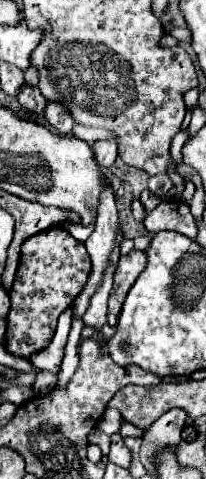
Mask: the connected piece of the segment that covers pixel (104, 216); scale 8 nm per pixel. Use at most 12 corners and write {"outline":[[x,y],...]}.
{"outline":[[114,193],[100,197],[94,233],[86,239],[92,271],[74,299],[72,317],[84,317],[116,245]]}

